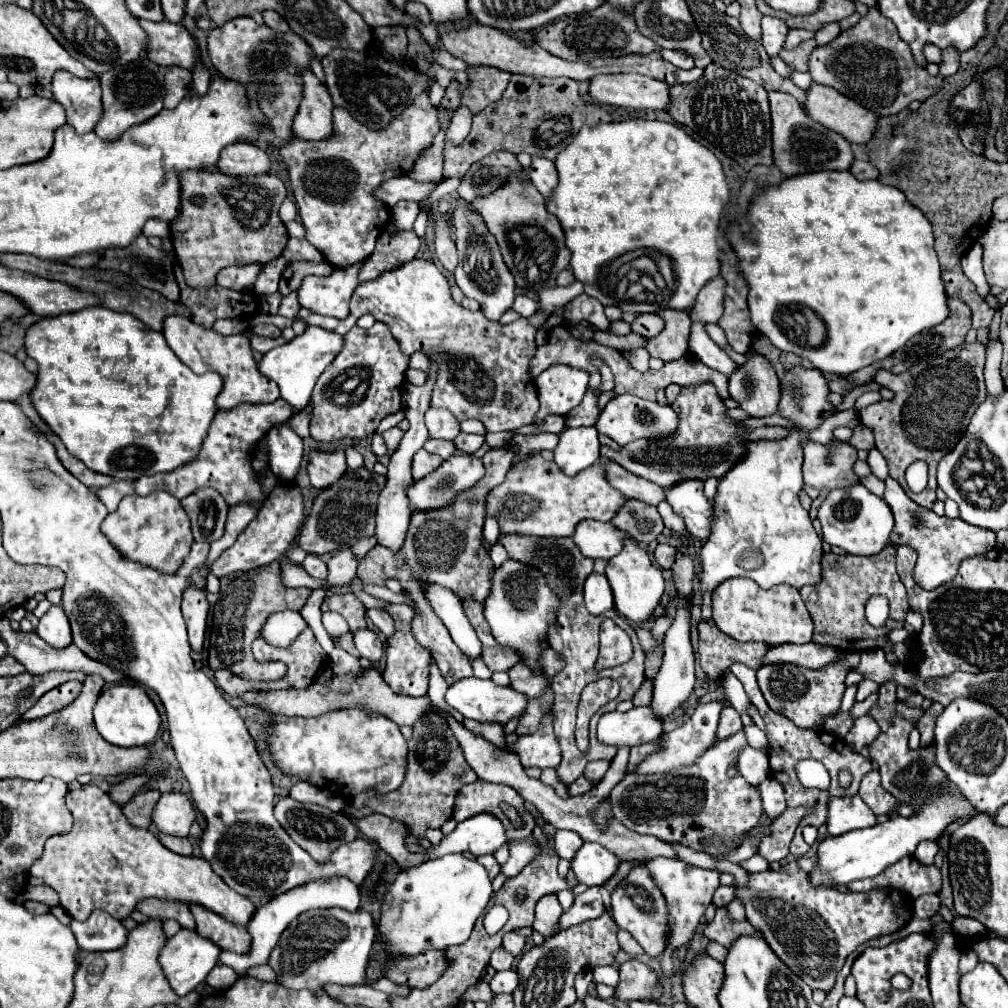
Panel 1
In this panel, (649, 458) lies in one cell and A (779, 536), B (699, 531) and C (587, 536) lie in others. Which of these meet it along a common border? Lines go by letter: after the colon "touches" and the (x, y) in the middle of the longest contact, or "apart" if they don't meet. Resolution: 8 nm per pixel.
A: touches (736, 462)
B: touches (684, 479)
C: apart

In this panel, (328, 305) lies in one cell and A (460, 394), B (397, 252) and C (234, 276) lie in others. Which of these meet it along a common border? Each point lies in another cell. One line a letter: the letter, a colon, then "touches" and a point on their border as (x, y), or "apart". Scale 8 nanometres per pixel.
A: touches (348, 308)
B: touches (357, 274)
C: apart

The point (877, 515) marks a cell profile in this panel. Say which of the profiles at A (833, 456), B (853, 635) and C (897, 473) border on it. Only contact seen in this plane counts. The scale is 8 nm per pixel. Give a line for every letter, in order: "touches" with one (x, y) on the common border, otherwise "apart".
A: touches (843, 487)
B: touches (866, 556)
C: apart

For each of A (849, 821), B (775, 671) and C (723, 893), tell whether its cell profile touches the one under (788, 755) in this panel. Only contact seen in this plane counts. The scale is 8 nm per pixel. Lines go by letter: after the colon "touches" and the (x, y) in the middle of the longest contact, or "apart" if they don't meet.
A: touches (833, 797)
B: touches (778, 712)
C: apart

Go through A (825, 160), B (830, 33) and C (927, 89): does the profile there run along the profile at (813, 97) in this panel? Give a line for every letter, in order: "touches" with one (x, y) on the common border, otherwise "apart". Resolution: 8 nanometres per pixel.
A: touches (826, 126)
B: apart
C: touches (847, 97)

